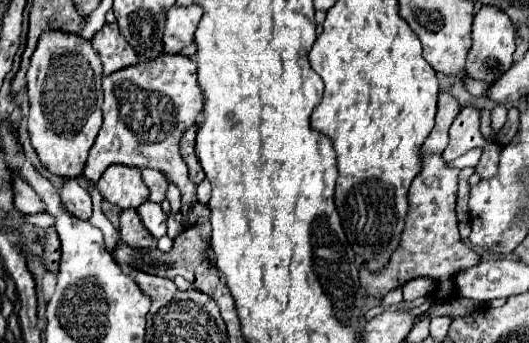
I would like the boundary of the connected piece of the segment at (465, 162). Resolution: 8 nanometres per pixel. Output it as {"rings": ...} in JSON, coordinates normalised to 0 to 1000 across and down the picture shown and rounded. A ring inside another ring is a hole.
{"rings":[[[909,429],[894,431],[894,437],[887,437],[883,449],[868,455],[864,466],[849,472],[849,484],[853,484],[853,490],[879,490],[879,484],[898,484],[898,478],[905,472],[909,449],[913,449],[913,431]]]}

